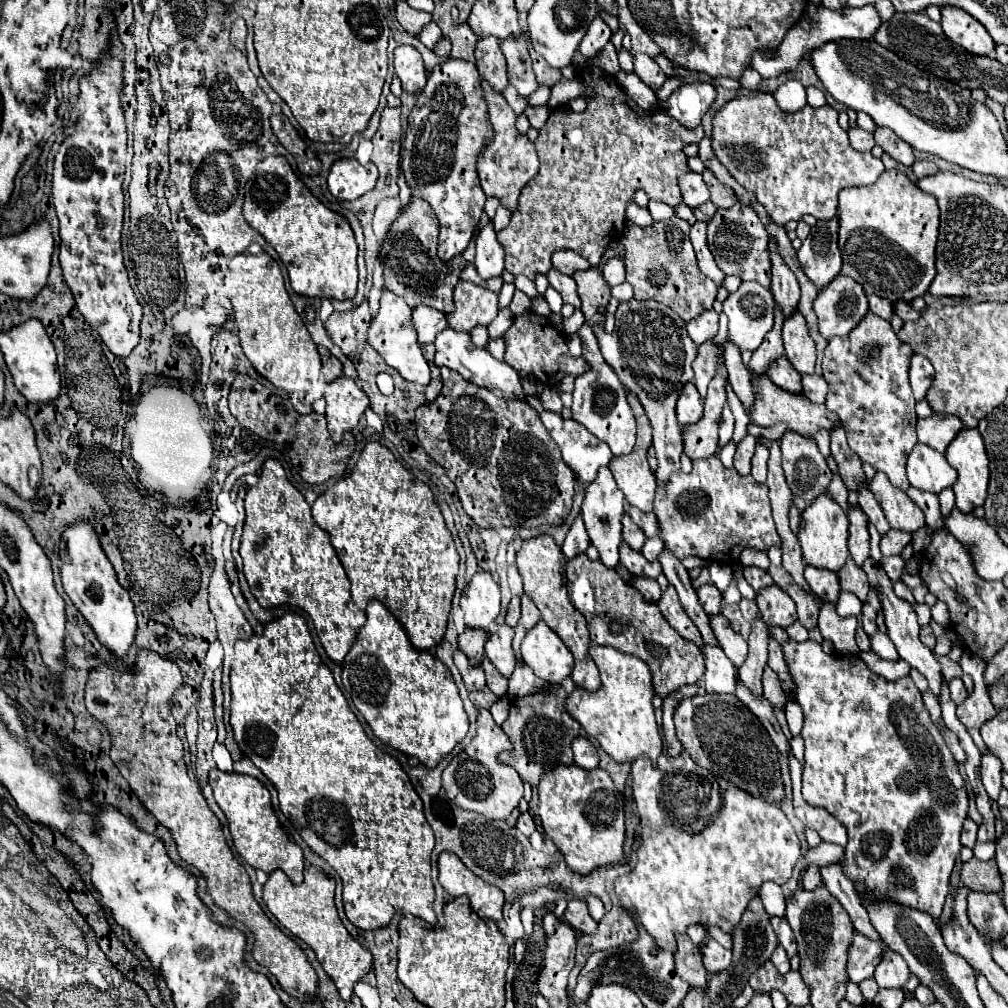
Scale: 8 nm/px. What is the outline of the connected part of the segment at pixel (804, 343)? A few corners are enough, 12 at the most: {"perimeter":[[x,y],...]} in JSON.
{"perimeter":[[795,312],[783,324],[785,356],[801,374],[815,370],[815,342]]}

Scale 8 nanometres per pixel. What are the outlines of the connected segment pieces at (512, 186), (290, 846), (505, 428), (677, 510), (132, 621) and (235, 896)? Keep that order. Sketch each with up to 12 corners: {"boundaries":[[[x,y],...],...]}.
{"boundaries":[[[481,78],[493,140],[479,154],[485,196],[515,212],[539,172],[517,114]],[[209,772],[237,852],[303,882],[303,850],[253,776]],[[441,368],[417,438],[479,528],[561,526],[539,412]],[[695,460],[657,486],[675,558],[781,546],[767,486]],[[89,524],[65,532],[63,588],[115,658],[135,642],[127,590]],[[175,662],[93,670],[85,706],[113,764],[253,932],[287,994],[317,998],[303,950],[265,916],[185,768]]]}

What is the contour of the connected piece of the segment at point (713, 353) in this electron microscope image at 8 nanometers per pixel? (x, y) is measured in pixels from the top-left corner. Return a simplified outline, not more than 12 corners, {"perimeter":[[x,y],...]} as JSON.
{"perimeter":[[709,340],[693,360],[701,398],[717,370],[719,348]]}

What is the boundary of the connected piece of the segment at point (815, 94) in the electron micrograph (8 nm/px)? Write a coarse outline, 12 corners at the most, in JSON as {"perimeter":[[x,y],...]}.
{"perimeter":[[807,88],[807,104],[825,106],[825,94],[819,88]]}

